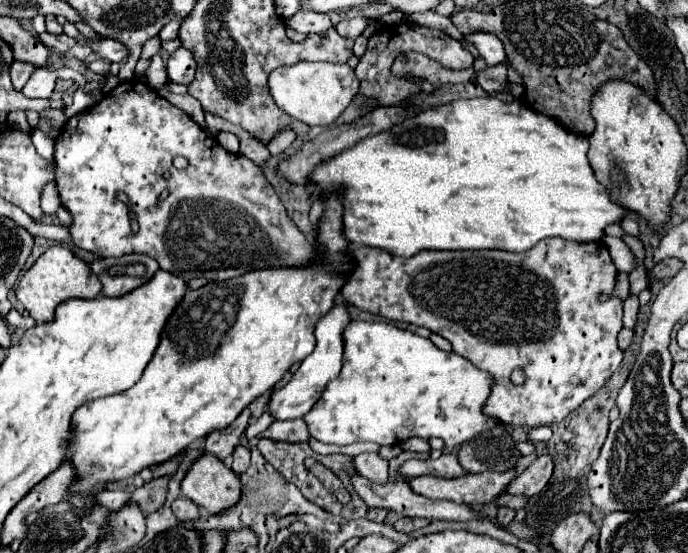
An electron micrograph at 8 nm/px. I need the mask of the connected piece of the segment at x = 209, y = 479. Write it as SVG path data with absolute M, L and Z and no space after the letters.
M203 454L181 482L183 496L205 508L209 514L221 514L241 498L241 482L217 456Z

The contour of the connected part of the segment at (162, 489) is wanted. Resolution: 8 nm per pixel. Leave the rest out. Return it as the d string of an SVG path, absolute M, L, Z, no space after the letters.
M171 474L169 476L161 476L161 478L155 478L151 480L149 484L137 488L129 502L137 504L143 512L143 516L149 516L153 514L155 510L159 510L163 504L165 504L165 498L167 498L167 482L171 480Z

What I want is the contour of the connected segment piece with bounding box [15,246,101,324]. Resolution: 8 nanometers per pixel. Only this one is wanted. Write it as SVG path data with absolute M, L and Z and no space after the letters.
M51 246L39 260L21 276L15 294L23 302L25 310L29 312L31 318L35 318L39 324L51 322L55 318L55 308L71 298L81 298L81 300L93 300L101 292L101 282L97 276L91 272L91 268L73 256L71 250L63 246Z

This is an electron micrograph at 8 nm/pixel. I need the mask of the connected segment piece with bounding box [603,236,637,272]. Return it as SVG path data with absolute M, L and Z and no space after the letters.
M607 236L607 238L603 238L603 242L609 248L611 258L619 272L633 272L637 268L637 258L633 256L633 252L627 248L627 244L621 238Z

